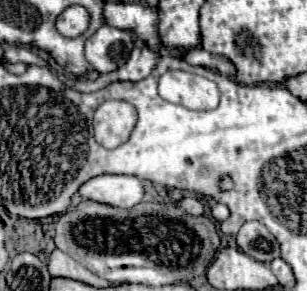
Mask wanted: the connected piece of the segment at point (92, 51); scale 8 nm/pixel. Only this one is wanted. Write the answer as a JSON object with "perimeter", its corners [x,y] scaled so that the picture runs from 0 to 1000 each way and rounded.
{"perimeter":[[[332,82],[280,137],[280,199],[319,247],[365,247],[391,234],[436,165],[430,117],[410,103]]]}

